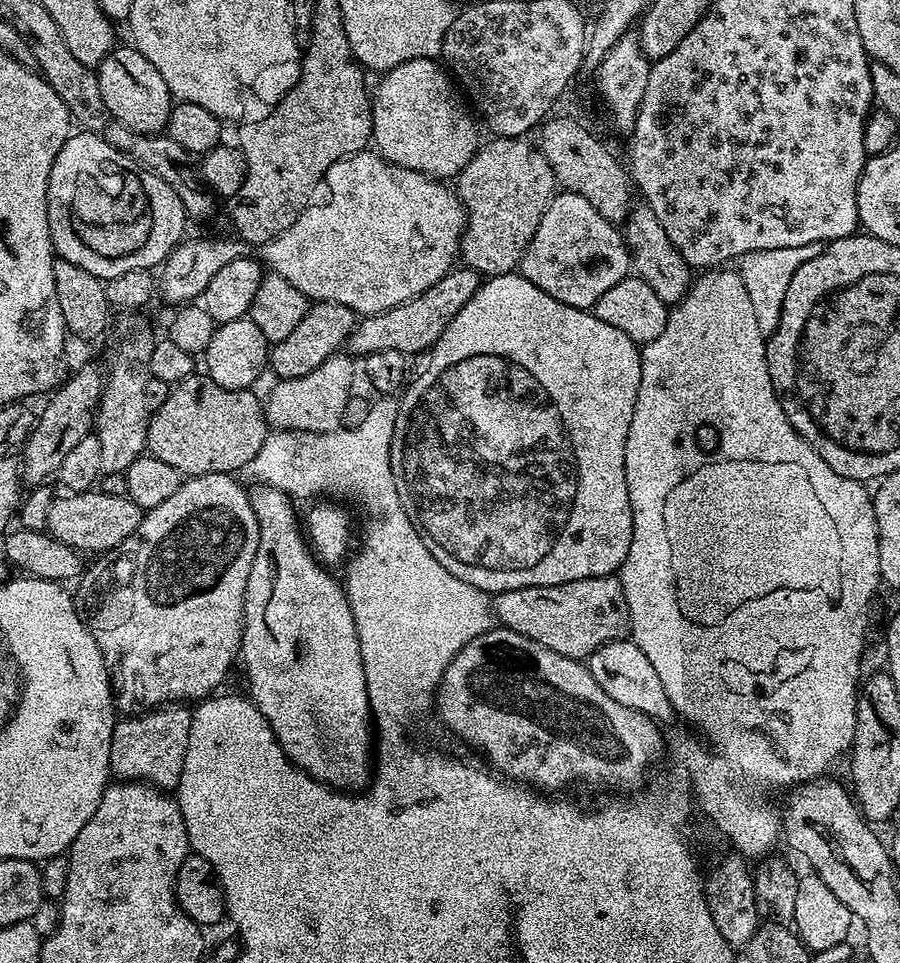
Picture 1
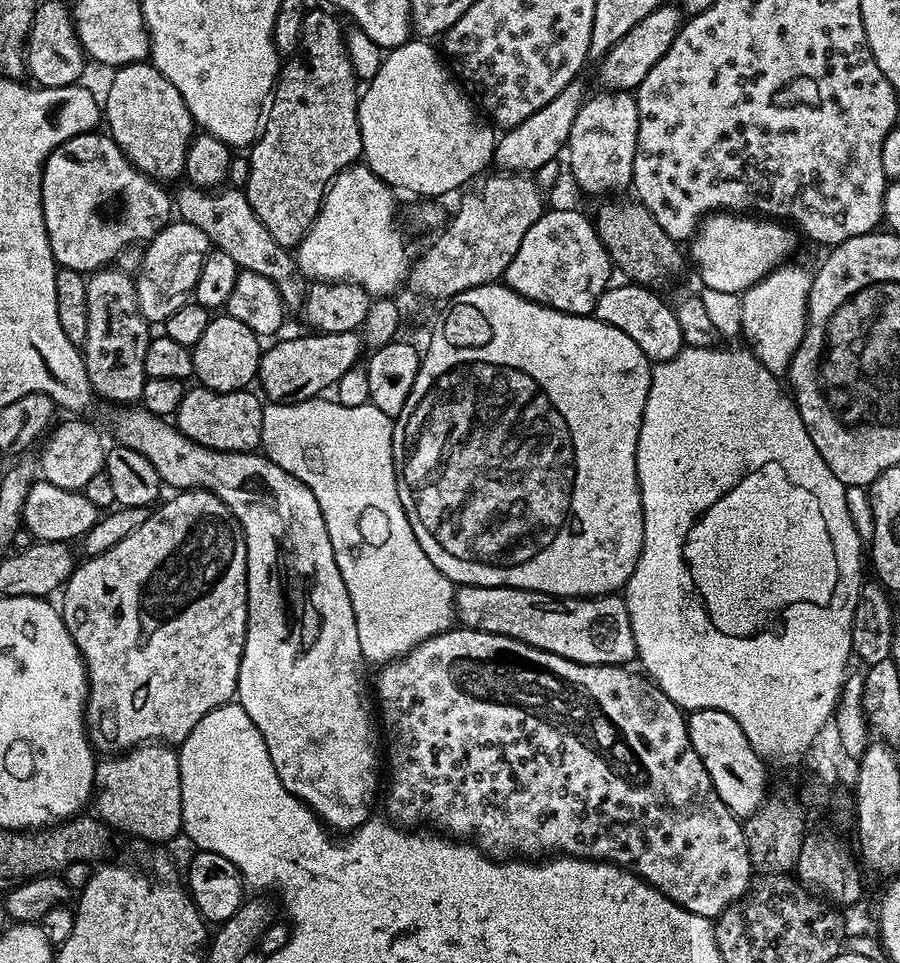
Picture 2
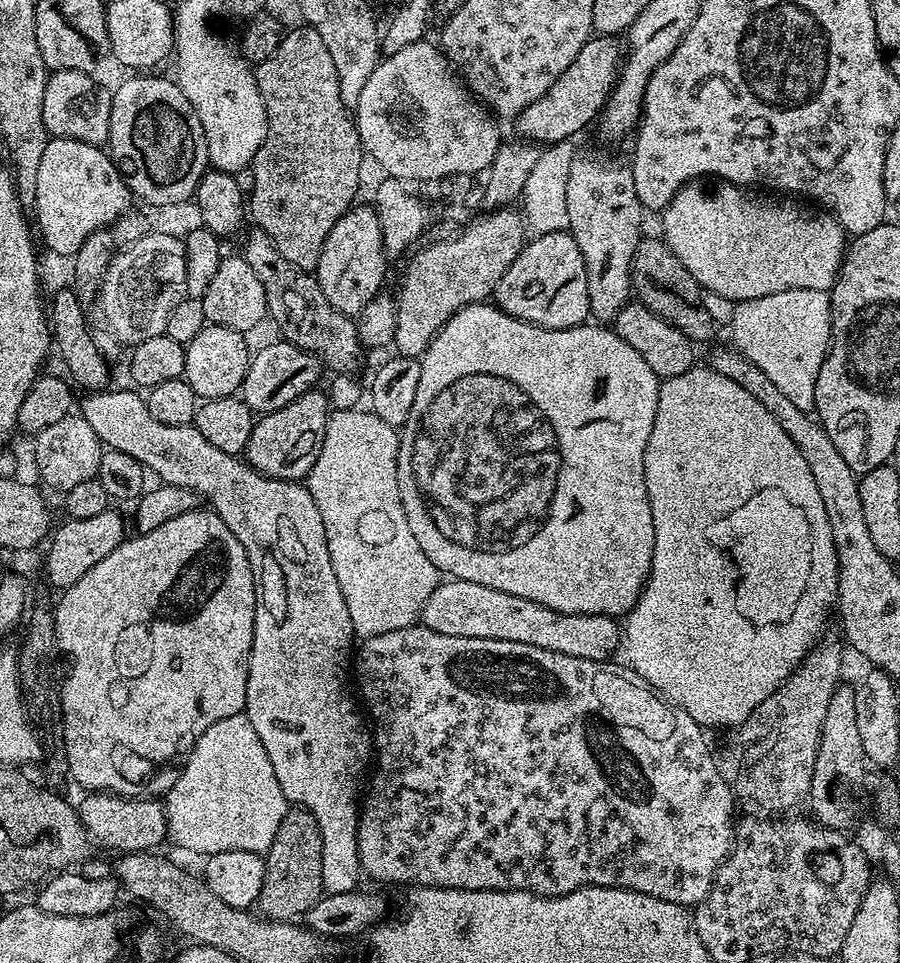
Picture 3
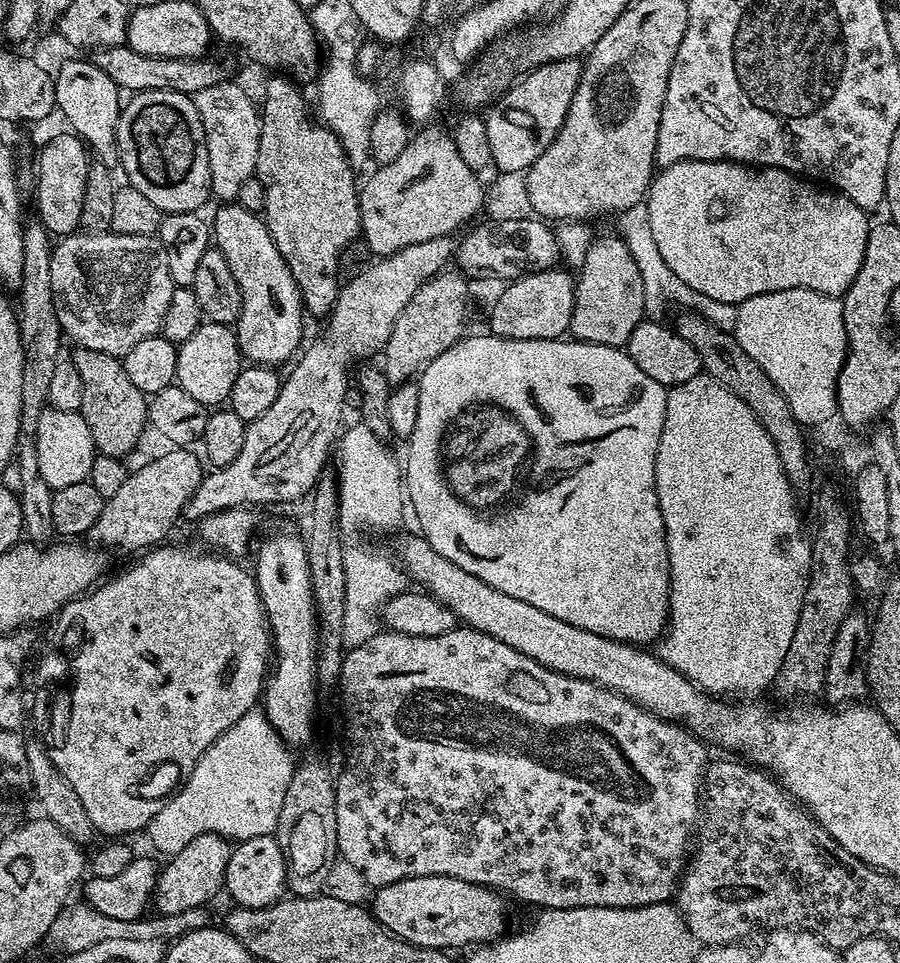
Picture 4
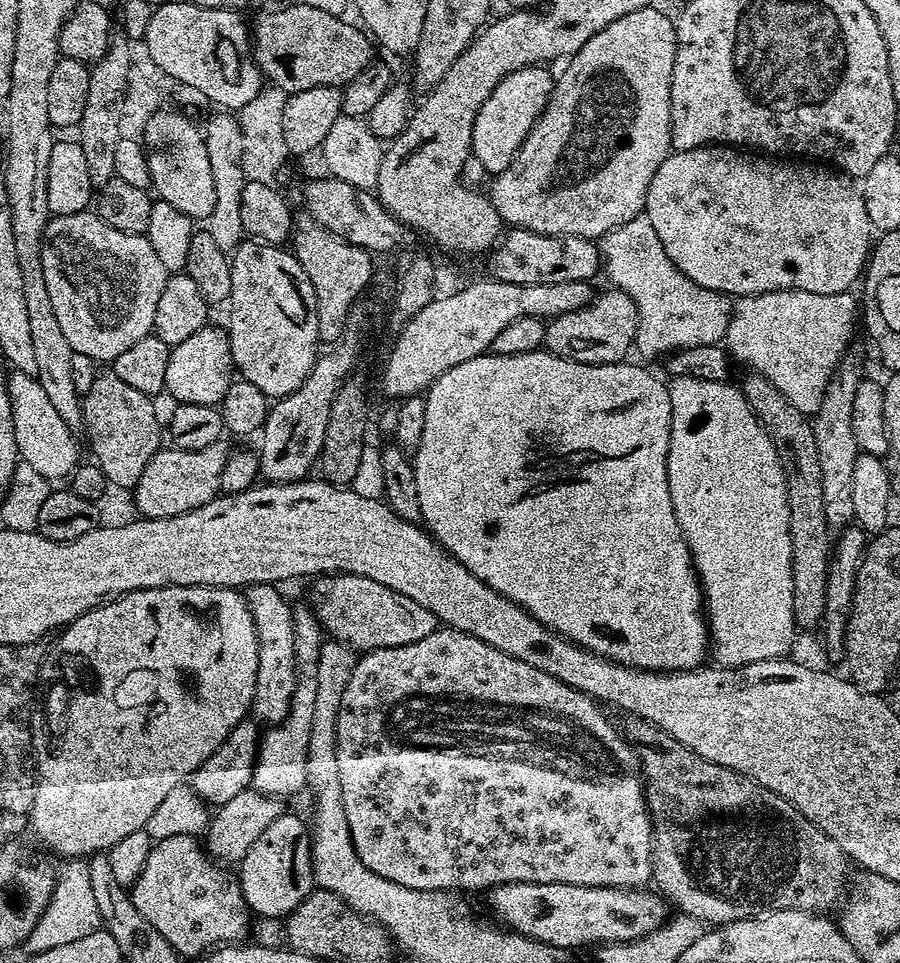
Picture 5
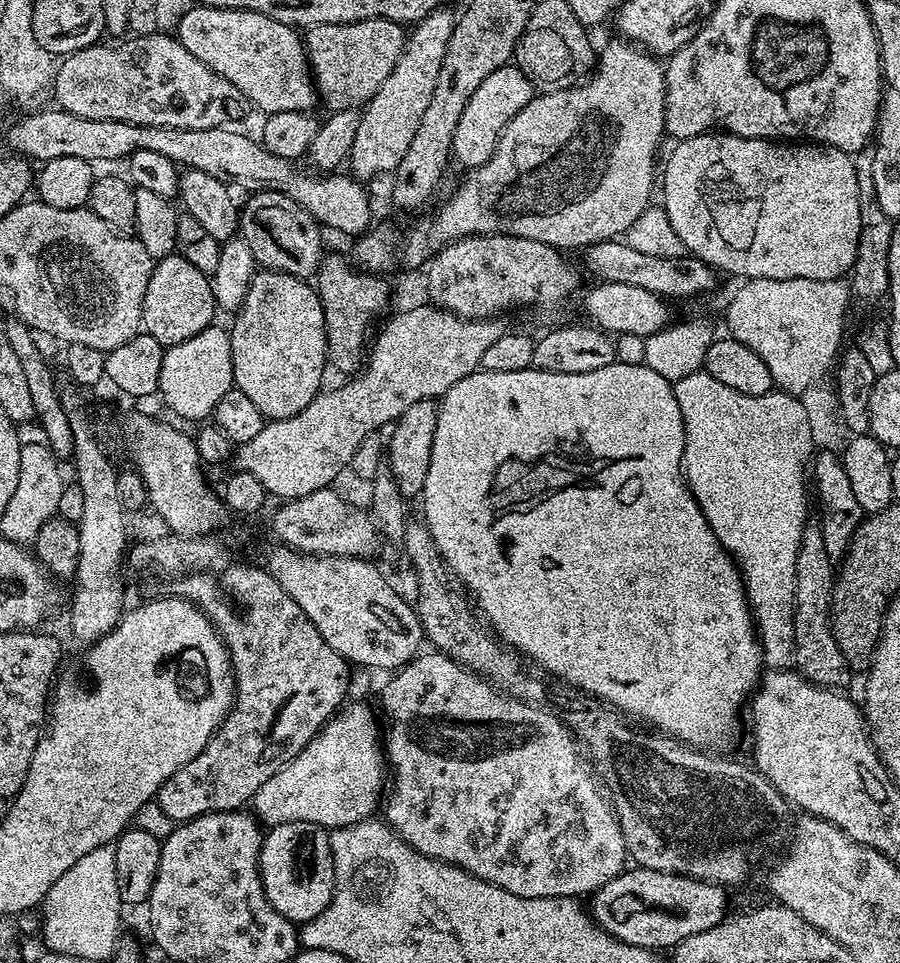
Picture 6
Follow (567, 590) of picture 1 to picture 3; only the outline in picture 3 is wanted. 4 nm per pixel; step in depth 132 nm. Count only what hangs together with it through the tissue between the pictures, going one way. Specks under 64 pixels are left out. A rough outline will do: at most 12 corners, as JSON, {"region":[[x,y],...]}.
{"region":[[445,579],[424,605],[438,634],[522,642],[601,662],[622,648],[608,616],[562,614]]}

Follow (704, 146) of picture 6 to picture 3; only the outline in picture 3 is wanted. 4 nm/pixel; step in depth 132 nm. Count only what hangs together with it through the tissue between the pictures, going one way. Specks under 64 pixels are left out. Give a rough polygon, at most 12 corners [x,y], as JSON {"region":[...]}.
{"region":[[689,180],[662,239],[705,293],[828,292],[846,233],[795,199]]}

